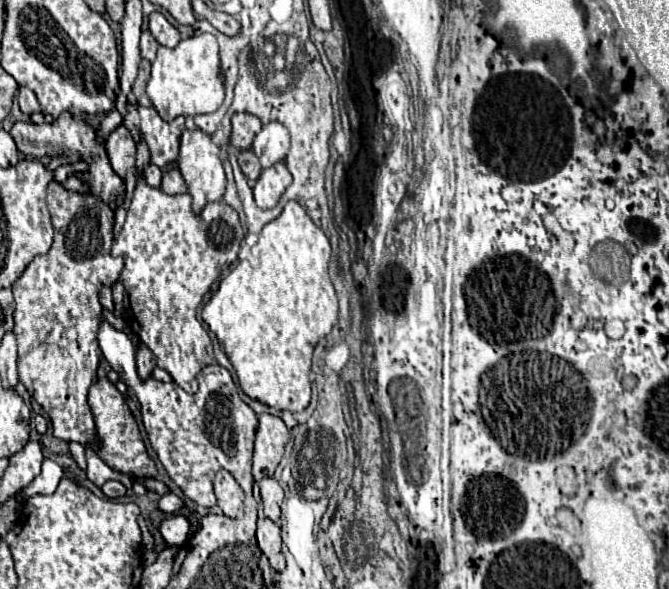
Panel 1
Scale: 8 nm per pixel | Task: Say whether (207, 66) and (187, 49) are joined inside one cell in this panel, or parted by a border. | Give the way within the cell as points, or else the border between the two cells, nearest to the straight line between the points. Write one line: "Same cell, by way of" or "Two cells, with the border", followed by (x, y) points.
Same cell, by way of (197, 60)

